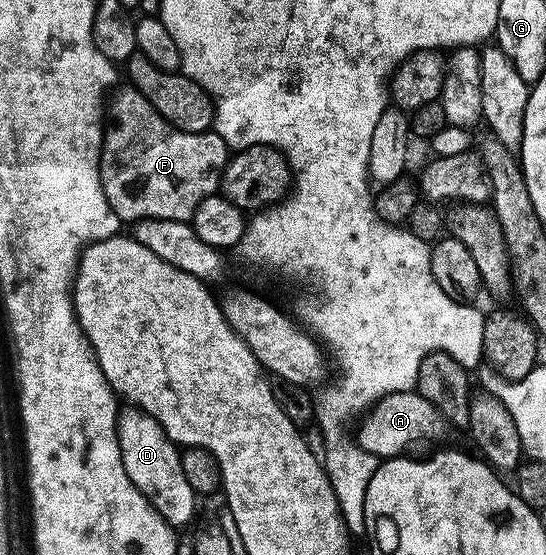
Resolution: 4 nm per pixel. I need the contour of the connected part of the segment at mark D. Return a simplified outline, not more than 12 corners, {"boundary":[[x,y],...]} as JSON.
{"boundary":[[120,408],[123,469],[175,529],[199,501],[155,417]]}

